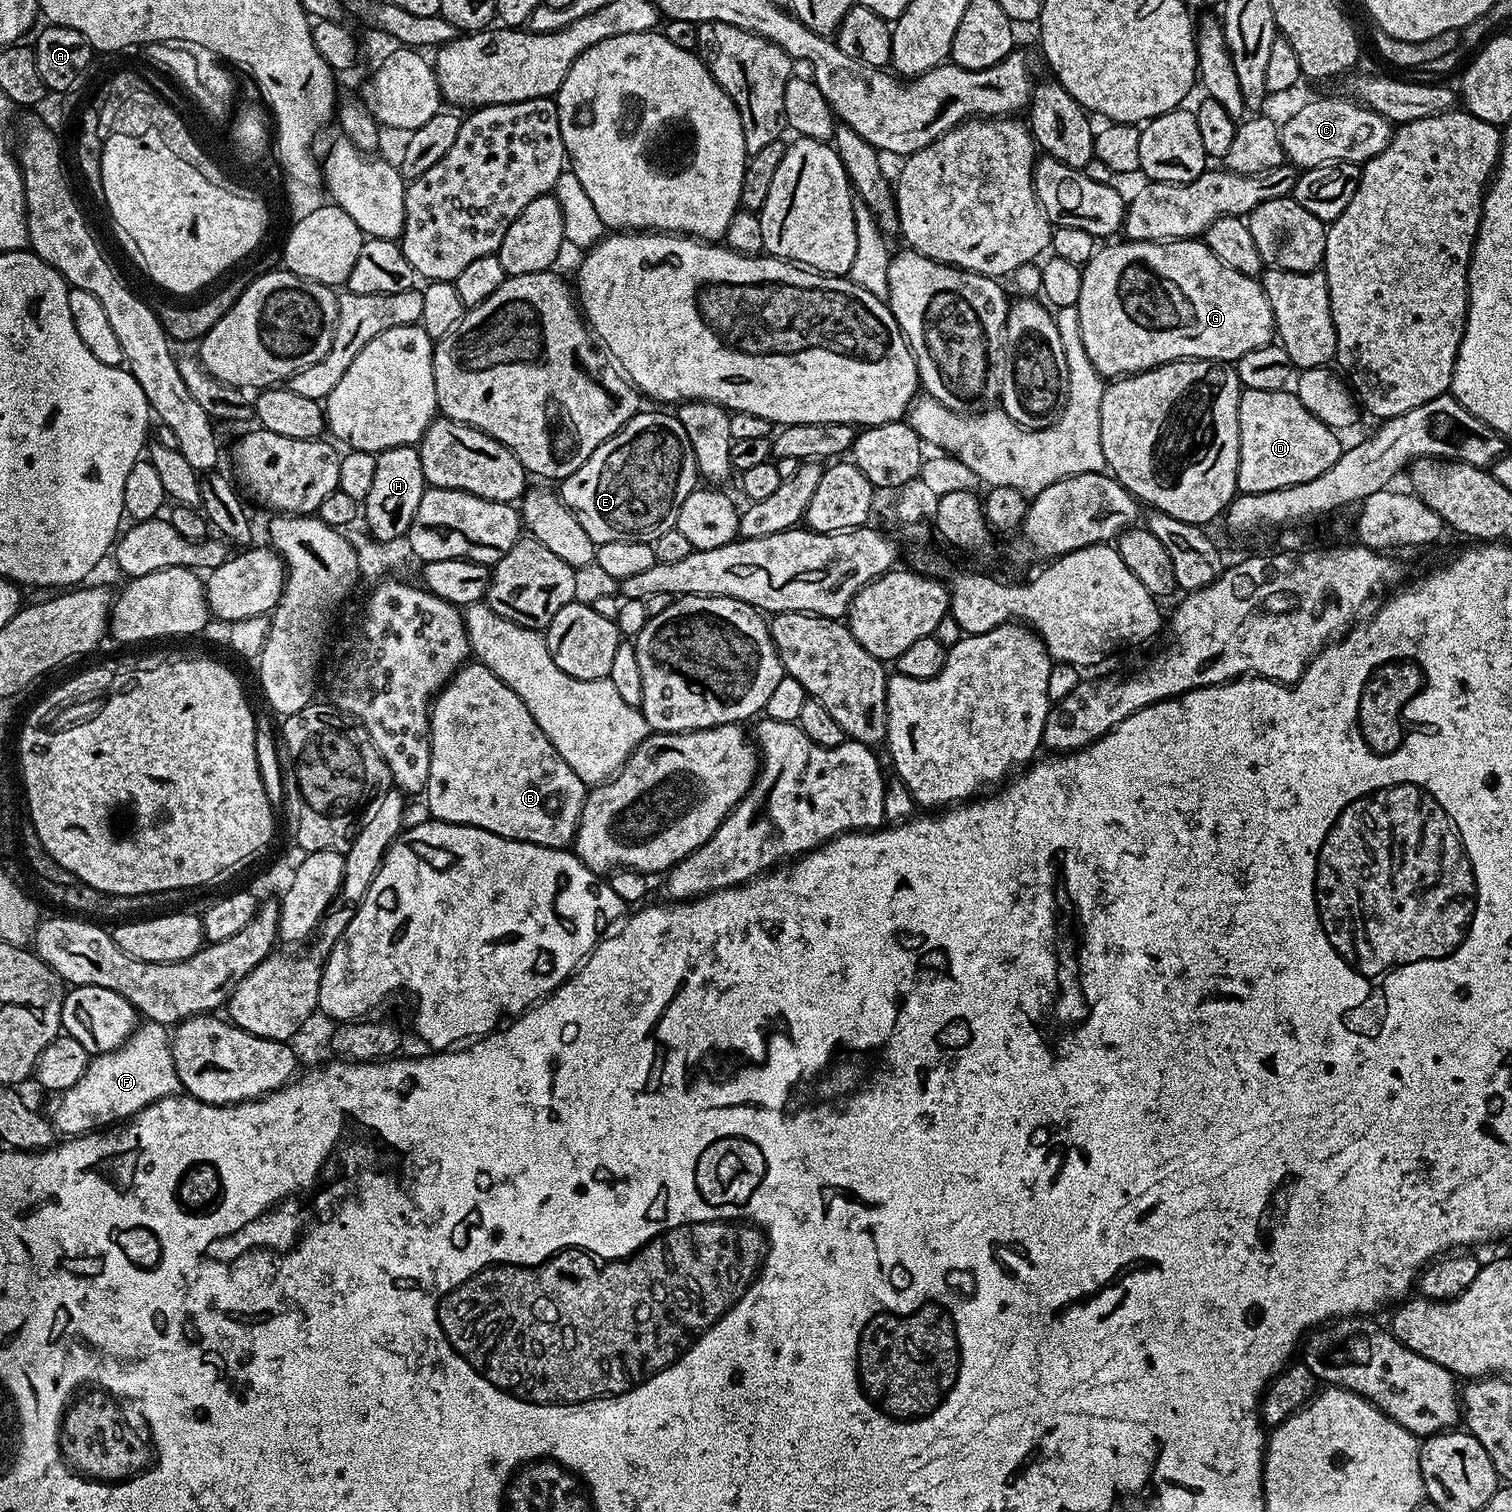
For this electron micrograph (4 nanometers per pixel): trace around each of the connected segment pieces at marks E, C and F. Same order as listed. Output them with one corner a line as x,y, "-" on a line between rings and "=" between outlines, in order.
641,410
631,416
574,474
558,484
560,500
578,518
582,530
597,546
606,542
655,542
666,530
675,528
682,502
698,487
698,473
694,450
686,434
686,426
678,422
671,411
647,412
=
1324,96
1304,104
1288,121
1280,124
1284,155
1297,169
1317,168
1323,164
1359,164
1386,150
1392,139
1393,125
1384,116
1355,99
=
144,1022
125,1044
89,1059
86,1074
82,1074
82,1078
59,1097
60,1105
56,1113
51,1113
50,1119
61,1137
75,1138
119,1125
138,1115
146,1106
180,1091
169,1029
163,1024

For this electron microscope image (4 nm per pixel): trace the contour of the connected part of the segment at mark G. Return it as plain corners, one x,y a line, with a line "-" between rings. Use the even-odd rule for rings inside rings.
1125,239
1124,244
1108,242
1105,248
1097,247
1092,257
1082,268
1082,294
1078,294
1076,309
1078,310
1078,326
1082,330
1082,346
1086,346
1086,354
1090,362
1094,362
1094,370
1098,370
1105,378
1130,376
1137,372
1148,372
1159,364
1171,364
1173,360
1215,360
1217,362
1235,362
1242,354
1250,354
1250,350
1273,343
1276,336
1274,314
1270,310
1270,302
1264,293
1263,283
1259,279
1242,274
1230,266
1226,266
1199,239
1190,240
1141,240

